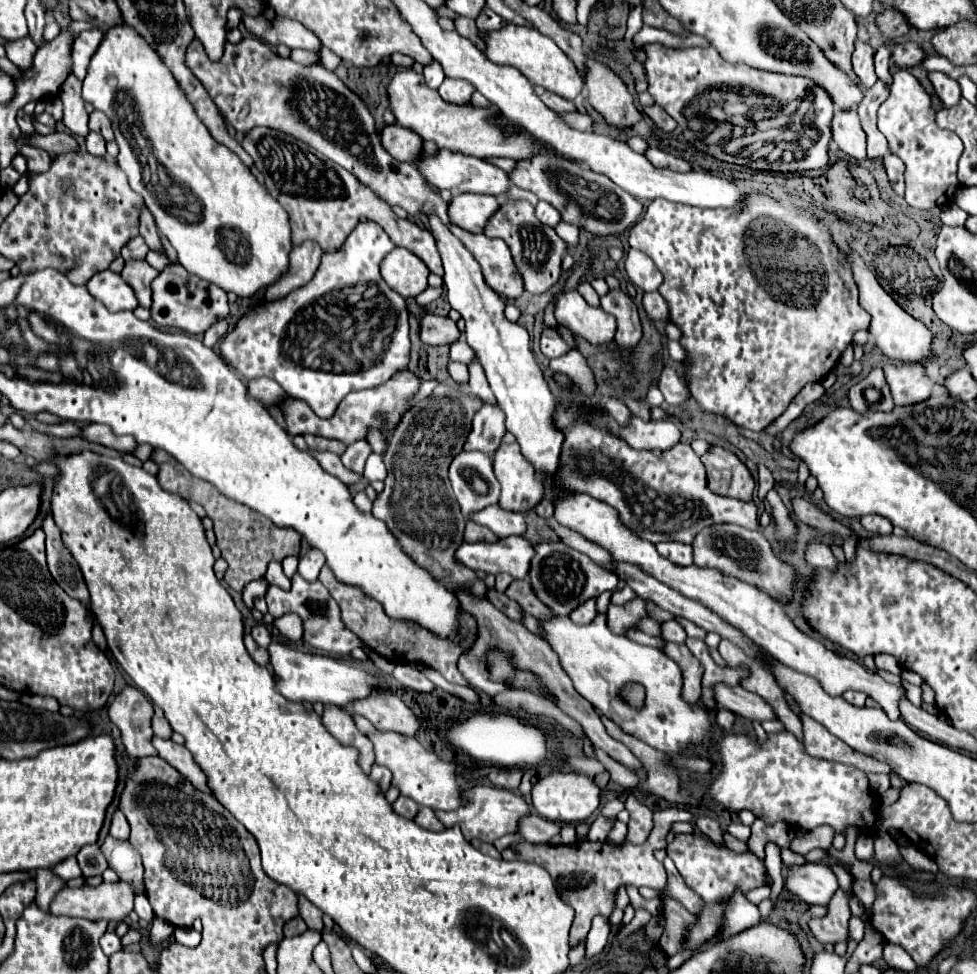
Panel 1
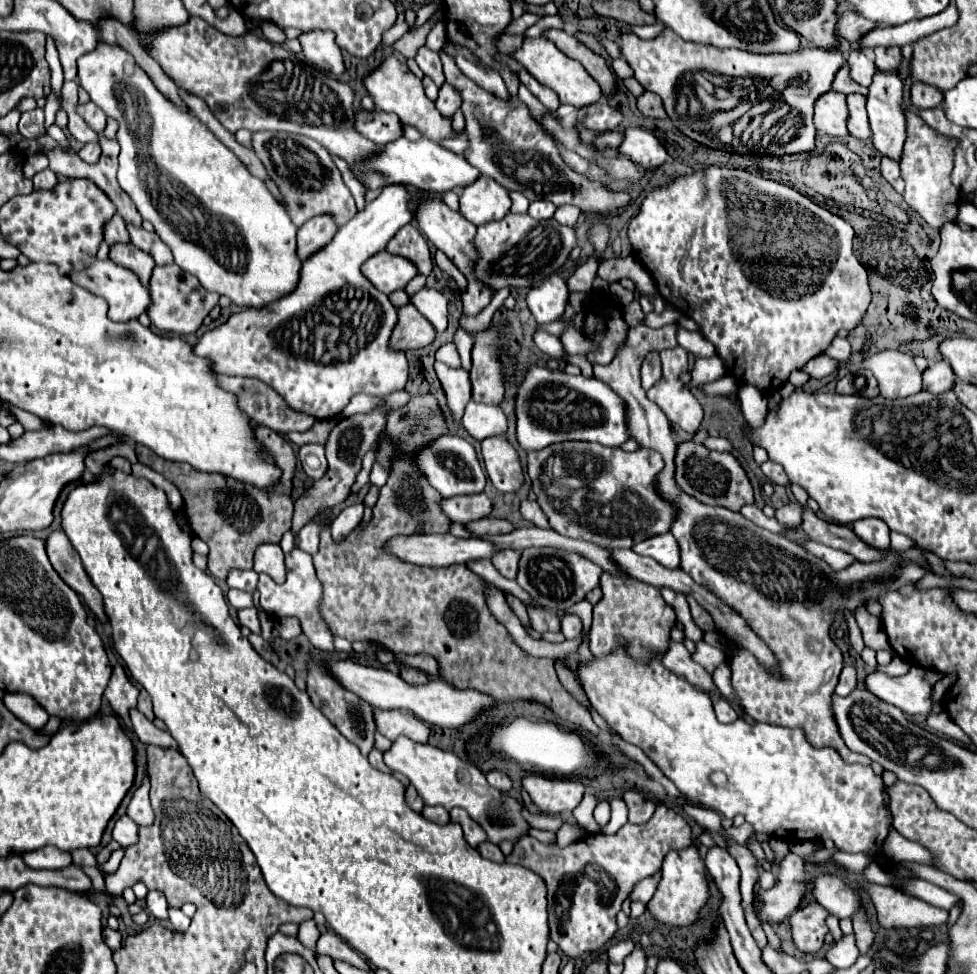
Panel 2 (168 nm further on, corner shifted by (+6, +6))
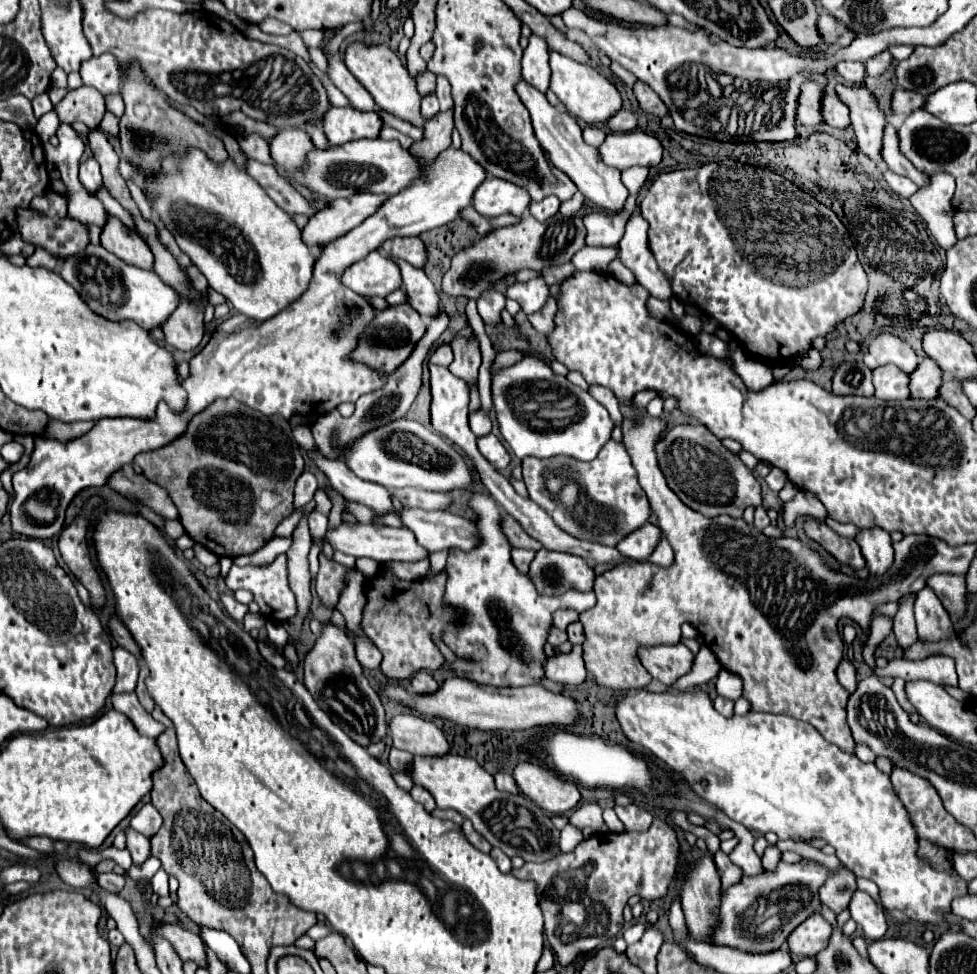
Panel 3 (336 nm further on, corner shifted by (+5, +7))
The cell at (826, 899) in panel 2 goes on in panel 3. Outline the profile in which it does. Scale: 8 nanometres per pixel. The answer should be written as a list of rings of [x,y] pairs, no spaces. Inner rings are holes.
[[[857,890],[851,898],[849,910],[851,910],[851,918],[863,928],[865,938],[879,940],[879,938],[885,936],[885,932],[887,932],[885,912],[871,896]]]

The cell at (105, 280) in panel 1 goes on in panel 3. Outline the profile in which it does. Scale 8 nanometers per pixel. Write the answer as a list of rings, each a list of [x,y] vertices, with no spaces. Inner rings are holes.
[[[89,244],[83,252],[69,256],[63,262],[59,274],[77,290],[77,294],[95,314],[107,320],[137,322],[147,332],[151,332],[153,328],[161,328],[179,306],[177,290],[165,284],[153,270],[131,266],[119,260],[115,254],[107,252],[101,244]]]

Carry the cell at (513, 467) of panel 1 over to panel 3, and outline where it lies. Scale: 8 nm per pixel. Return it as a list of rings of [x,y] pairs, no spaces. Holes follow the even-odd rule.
[[[487,434],[483,438],[477,438],[477,446],[479,446],[479,452],[489,460],[489,464],[497,470],[503,470],[509,466],[511,458],[507,454],[507,450],[503,448],[503,444],[497,440],[497,436],[493,434]]]

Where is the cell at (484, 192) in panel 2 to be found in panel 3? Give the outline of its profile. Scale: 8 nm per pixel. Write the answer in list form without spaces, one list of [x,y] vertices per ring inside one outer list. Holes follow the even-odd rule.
[[[489,176],[489,180],[485,180],[485,184],[481,184],[481,188],[477,188],[473,196],[473,208],[487,218],[501,214],[513,214],[521,218],[529,204],[531,196],[529,192],[525,192],[525,188],[493,176]]]

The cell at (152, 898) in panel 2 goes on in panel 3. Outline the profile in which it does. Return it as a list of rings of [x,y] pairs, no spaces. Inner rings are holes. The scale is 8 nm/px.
[[[157,870],[157,874],[151,878],[151,888],[153,892],[157,892],[159,896],[169,896],[169,886],[167,886],[167,872],[165,870]]]

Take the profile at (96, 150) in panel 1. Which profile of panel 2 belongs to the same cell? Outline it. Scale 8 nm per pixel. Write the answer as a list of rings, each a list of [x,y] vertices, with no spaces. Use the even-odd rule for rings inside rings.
[[[84,143],[84,147],[78,151],[78,155],[86,163],[96,163],[100,159],[100,145],[98,143]]]

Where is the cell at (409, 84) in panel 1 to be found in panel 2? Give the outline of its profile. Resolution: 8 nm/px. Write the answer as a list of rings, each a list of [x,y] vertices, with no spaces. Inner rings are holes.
[[[386,57],[382,61],[382,65],[372,71],[366,79],[364,79],[364,85],[368,89],[368,93],[372,95],[374,103],[376,103],[376,109],[380,111],[386,111],[386,113],[394,113],[398,115],[398,119],[404,123],[404,125],[412,125],[416,127],[424,137],[428,137],[430,141],[444,141],[444,139],[454,139],[454,137],[460,137],[460,135],[466,135],[466,131],[460,131],[456,133],[452,129],[452,117],[444,117],[434,101],[430,101],[422,89],[422,79],[418,79],[408,67],[406,63],[398,61],[396,57]]]

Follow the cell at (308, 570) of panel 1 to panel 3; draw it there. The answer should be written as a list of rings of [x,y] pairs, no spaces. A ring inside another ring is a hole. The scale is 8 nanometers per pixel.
[[[311,512],[309,514],[309,530],[313,540],[321,540],[321,536],[327,532],[327,516],[321,512]]]

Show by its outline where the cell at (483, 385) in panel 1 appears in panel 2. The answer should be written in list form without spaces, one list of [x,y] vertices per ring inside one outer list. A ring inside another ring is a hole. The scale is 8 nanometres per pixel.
[[[424,287],[416,295],[412,295],[412,303],[432,323],[437,332],[438,326],[448,326],[448,301],[440,291]]]

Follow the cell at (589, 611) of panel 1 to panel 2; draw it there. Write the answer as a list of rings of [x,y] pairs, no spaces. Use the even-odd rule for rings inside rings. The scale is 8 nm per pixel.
[[[566,613],[566,615],[562,617],[562,633],[564,633],[564,637],[566,637],[566,639],[574,639],[574,637],[580,635],[580,631],[582,631],[582,621],[580,621],[580,617]]]

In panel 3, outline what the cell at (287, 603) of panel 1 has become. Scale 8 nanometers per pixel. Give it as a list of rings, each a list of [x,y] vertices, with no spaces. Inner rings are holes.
[[[285,554],[277,556],[271,564],[265,564],[265,566],[231,566],[229,574],[225,576],[225,584],[229,590],[239,590],[239,588],[245,588],[253,594],[253,600],[259,604],[259,610],[261,614],[265,616],[265,620],[269,622],[285,622],[289,620],[295,612],[297,612],[297,606],[295,606],[295,594],[291,592],[289,588],[289,582],[287,582],[287,572],[285,572]]]

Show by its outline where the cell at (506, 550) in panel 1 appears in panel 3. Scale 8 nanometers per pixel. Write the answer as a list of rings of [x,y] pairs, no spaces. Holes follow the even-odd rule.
[[[341,522],[337,528],[329,528],[323,536],[331,544],[333,550],[339,550],[343,554],[351,554],[355,558],[373,558],[377,562],[387,562],[387,560],[399,560],[399,562],[417,562],[429,556],[421,544],[417,544],[417,538],[409,528],[379,528],[379,526],[369,526],[369,524],[349,524]]]

